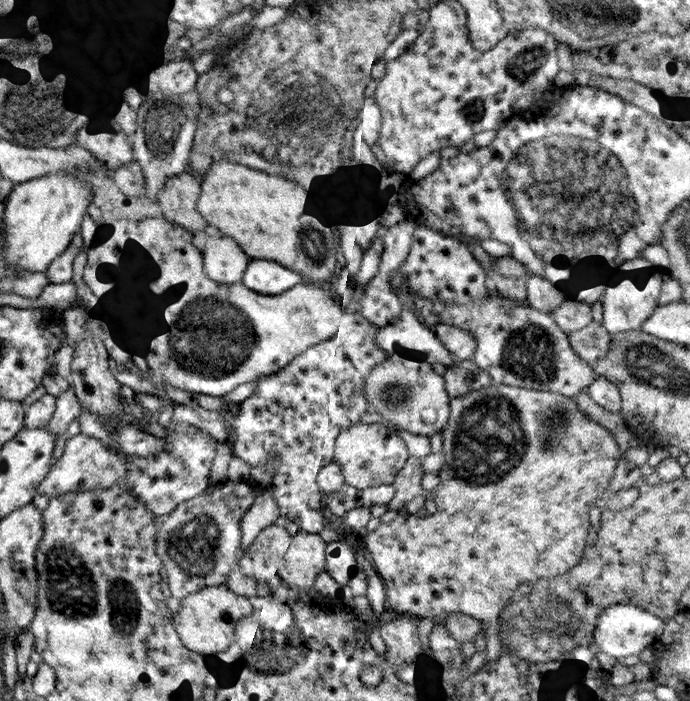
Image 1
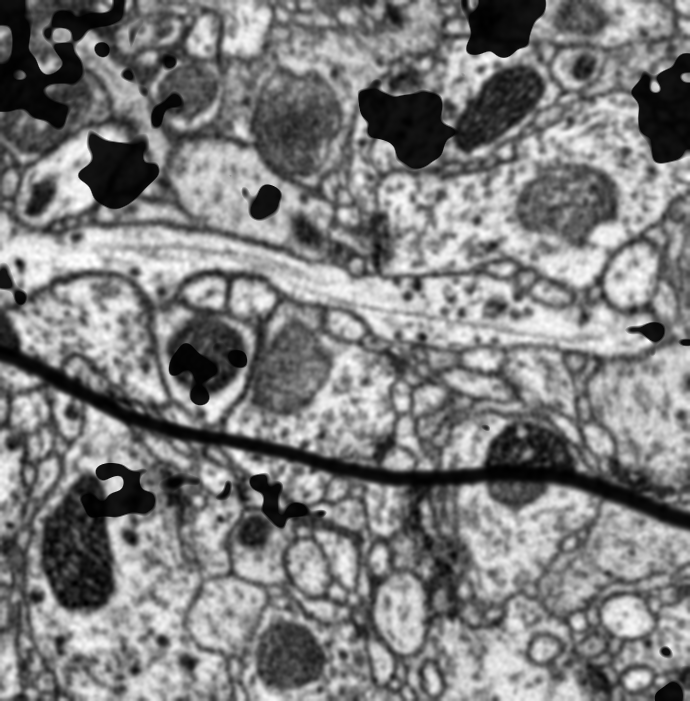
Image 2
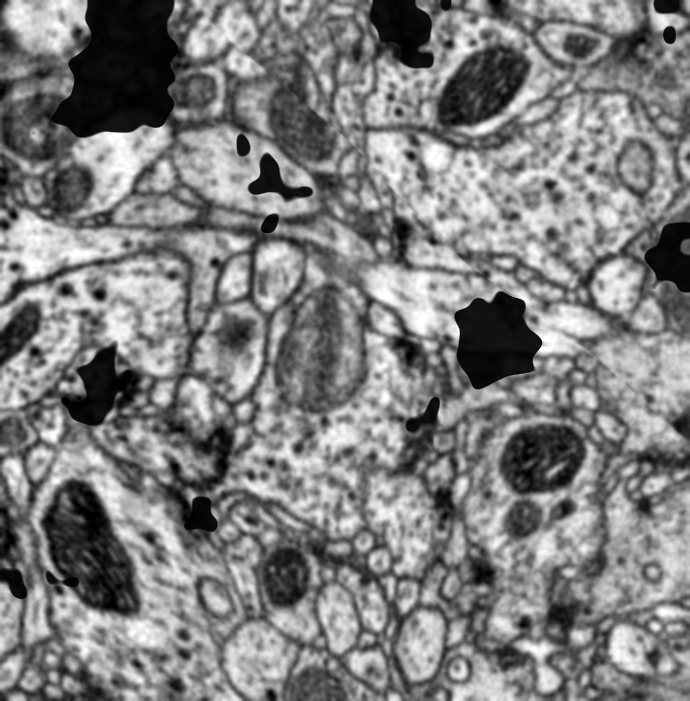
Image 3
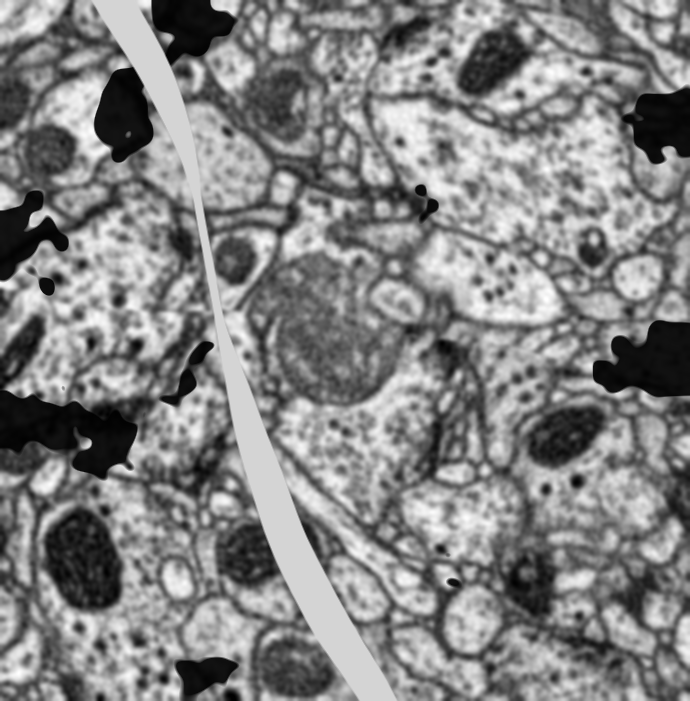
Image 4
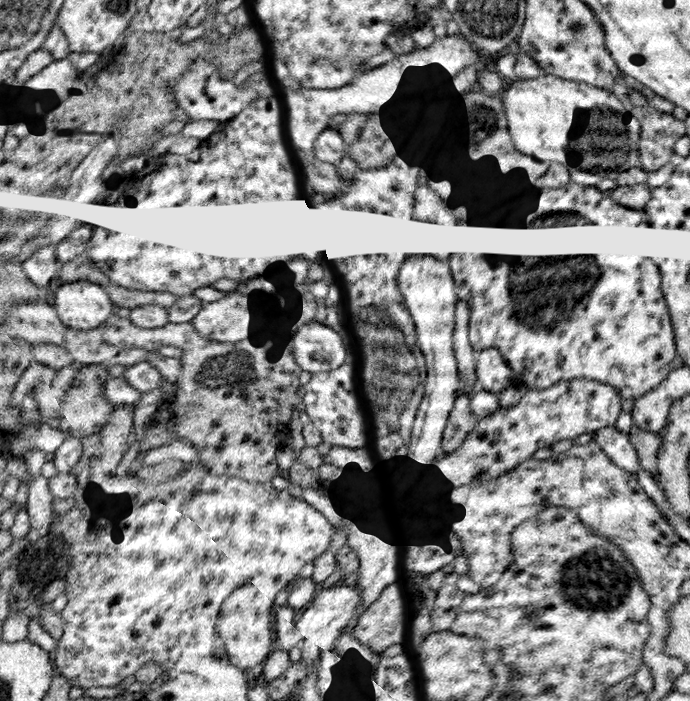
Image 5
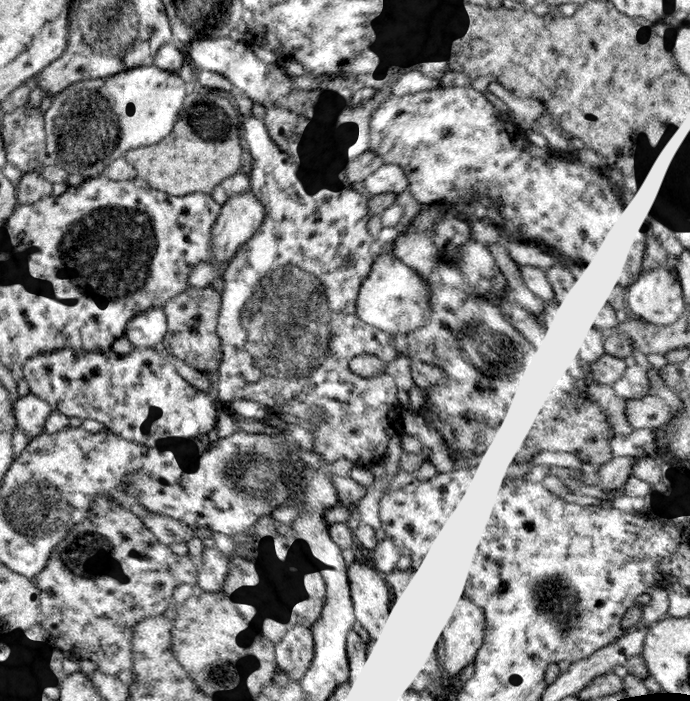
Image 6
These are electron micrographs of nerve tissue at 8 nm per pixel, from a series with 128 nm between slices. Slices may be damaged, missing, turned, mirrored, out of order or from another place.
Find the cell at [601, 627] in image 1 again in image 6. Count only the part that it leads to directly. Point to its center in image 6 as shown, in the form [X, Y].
[688, 662]

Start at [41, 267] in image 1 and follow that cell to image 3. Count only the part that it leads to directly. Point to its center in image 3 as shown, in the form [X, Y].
[118, 148]

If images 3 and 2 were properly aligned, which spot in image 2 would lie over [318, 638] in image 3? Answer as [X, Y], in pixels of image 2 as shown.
[291, 592]

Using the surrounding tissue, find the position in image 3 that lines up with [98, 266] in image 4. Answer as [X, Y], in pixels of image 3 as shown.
[136, 280]

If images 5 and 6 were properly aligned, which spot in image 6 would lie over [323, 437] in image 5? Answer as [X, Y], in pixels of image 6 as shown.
[380, 409]

